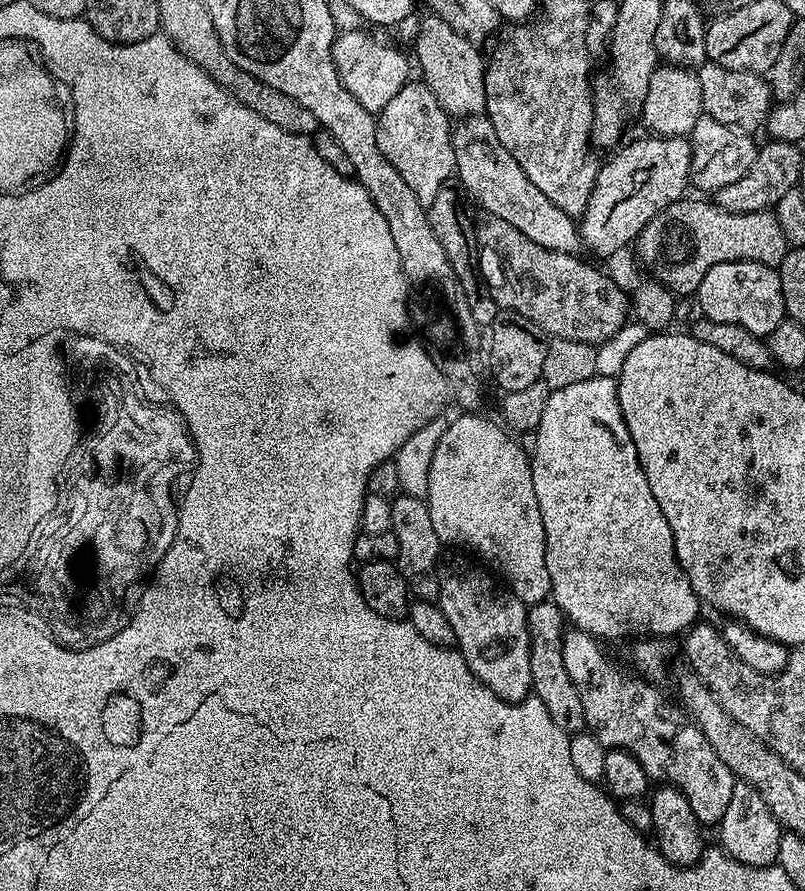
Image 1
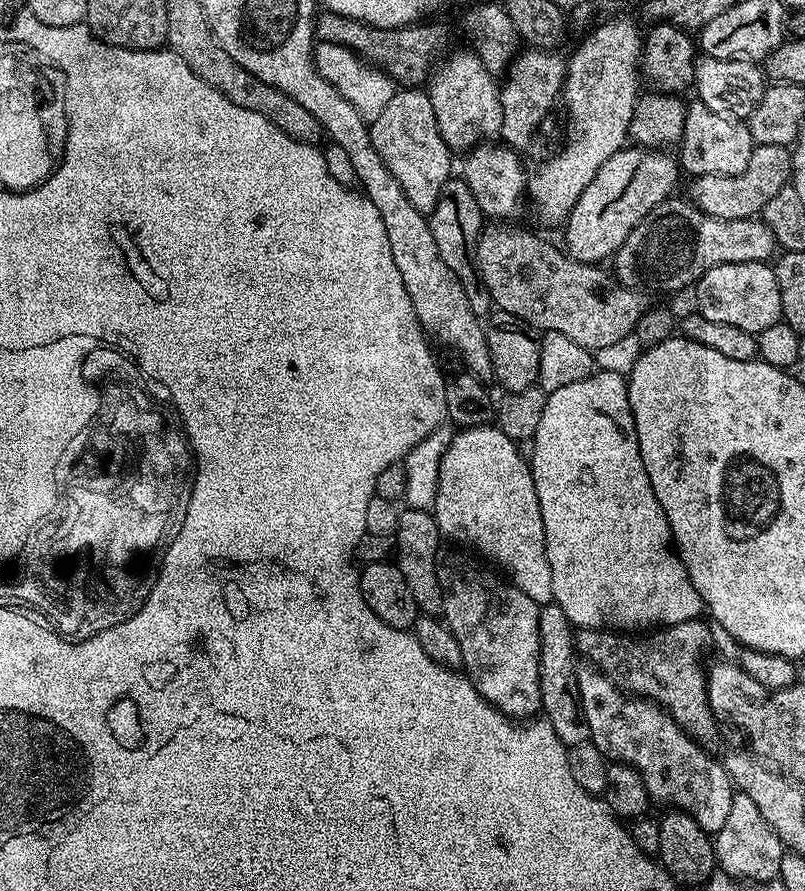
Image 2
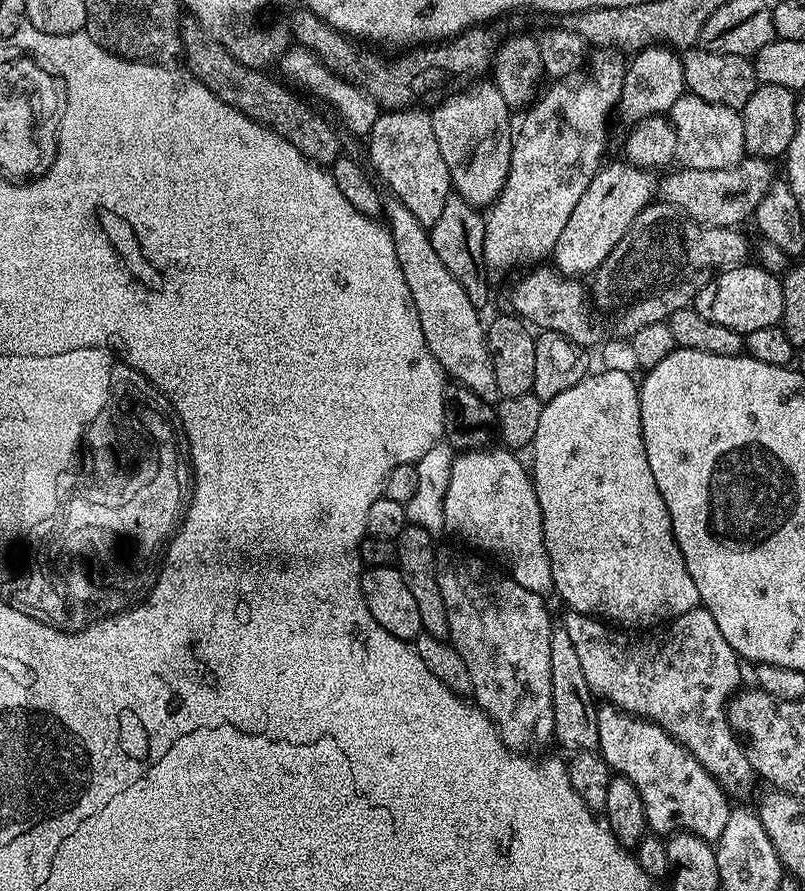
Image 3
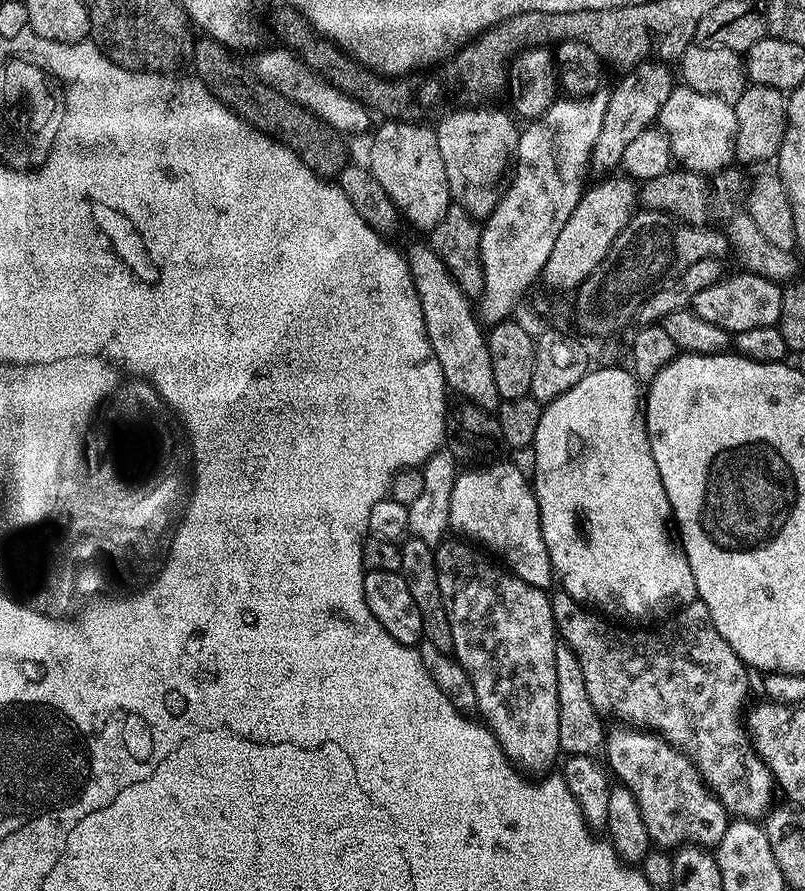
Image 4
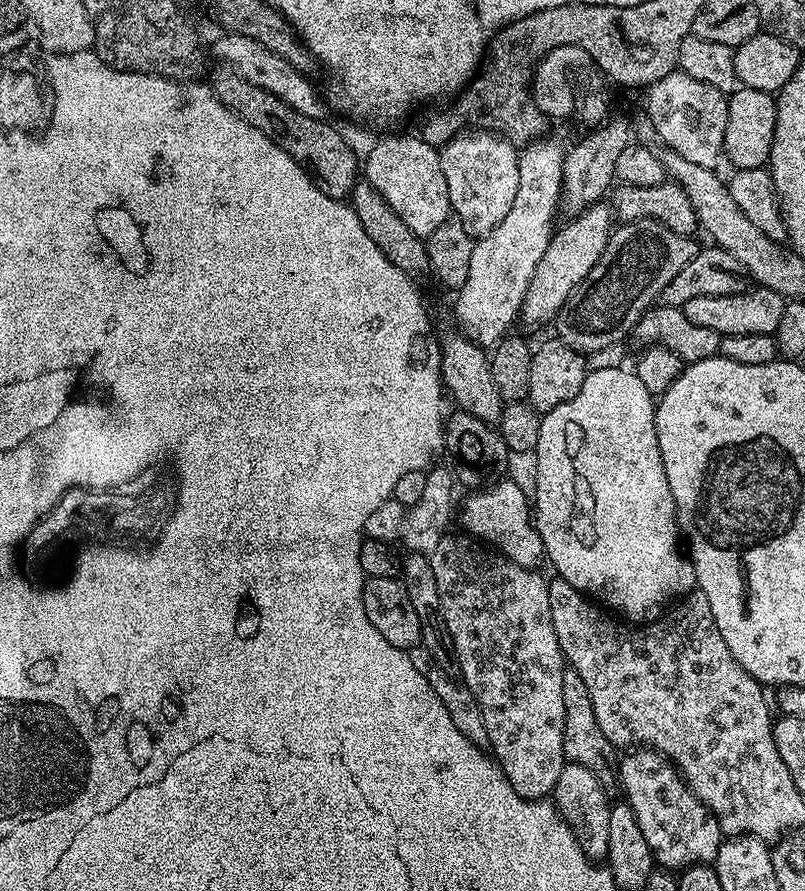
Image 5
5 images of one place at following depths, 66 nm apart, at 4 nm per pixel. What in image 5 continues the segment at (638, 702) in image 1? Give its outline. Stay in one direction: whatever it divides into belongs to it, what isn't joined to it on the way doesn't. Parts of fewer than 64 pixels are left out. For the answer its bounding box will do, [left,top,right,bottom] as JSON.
[618,747,722,870]

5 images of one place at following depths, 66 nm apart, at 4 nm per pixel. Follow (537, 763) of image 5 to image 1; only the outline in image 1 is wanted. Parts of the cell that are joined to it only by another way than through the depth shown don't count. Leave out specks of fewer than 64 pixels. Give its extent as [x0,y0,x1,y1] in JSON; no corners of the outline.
[438,555,532,702]

